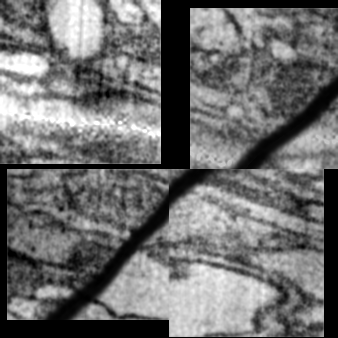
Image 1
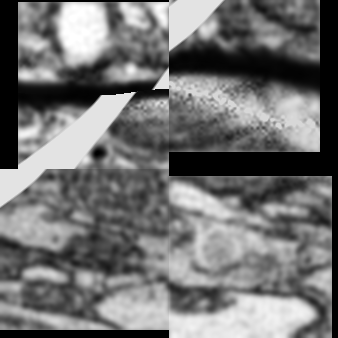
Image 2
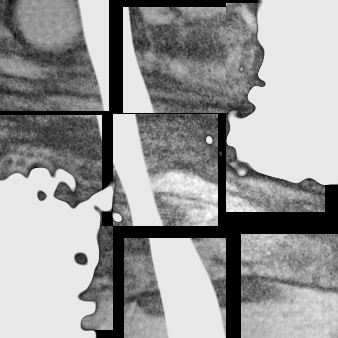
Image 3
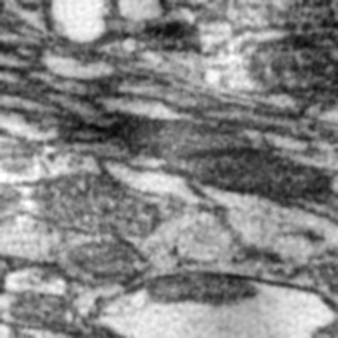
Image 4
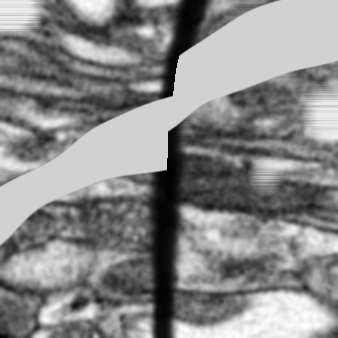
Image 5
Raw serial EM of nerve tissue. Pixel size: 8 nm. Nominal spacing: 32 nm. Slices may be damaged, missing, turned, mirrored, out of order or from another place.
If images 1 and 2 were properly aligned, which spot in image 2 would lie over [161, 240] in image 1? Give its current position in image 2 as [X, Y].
[174, 286]

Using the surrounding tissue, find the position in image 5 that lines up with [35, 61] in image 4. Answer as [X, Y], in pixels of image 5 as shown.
[42, 32]

